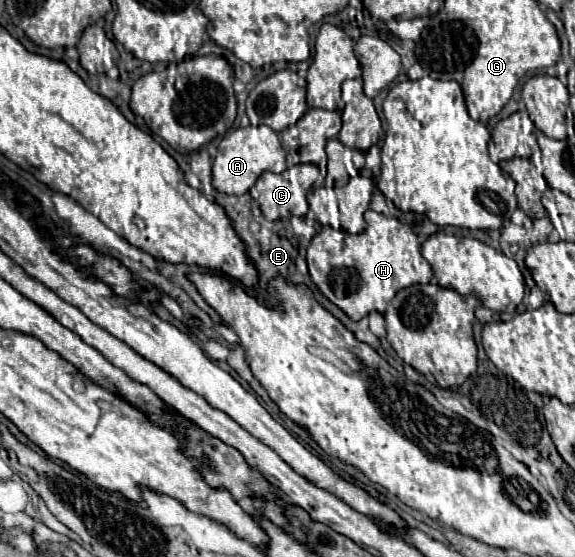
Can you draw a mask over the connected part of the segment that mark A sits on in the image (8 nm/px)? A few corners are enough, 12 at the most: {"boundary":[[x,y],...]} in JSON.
{"boundary":[[239,127],[219,143],[213,187],[247,193],[287,169],[279,135]]}

